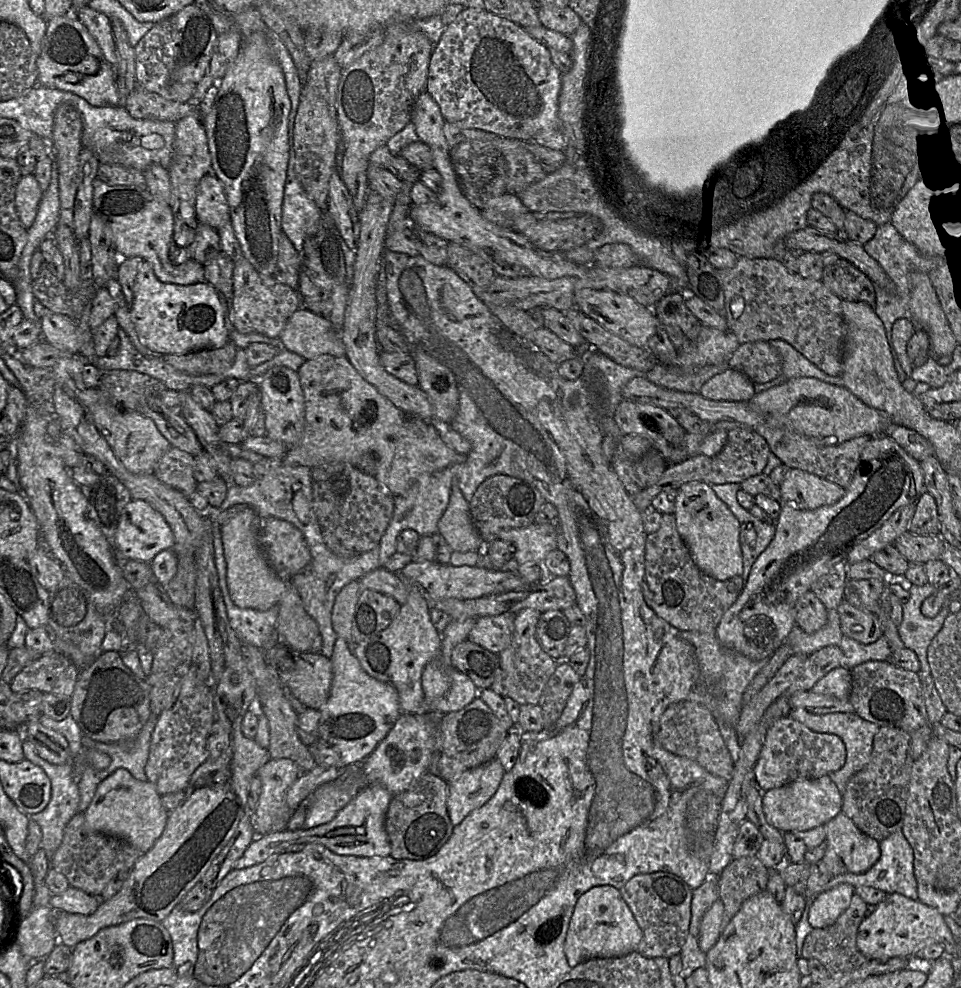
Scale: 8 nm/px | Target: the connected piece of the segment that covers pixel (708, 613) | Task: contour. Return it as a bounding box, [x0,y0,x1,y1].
[645,514,745,632]

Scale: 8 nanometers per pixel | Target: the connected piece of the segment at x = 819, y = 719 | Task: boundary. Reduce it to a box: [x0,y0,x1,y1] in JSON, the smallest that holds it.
[788,708,880,795]

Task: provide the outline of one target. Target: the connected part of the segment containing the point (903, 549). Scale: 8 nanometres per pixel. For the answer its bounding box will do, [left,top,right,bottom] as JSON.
[895,530,944,563]

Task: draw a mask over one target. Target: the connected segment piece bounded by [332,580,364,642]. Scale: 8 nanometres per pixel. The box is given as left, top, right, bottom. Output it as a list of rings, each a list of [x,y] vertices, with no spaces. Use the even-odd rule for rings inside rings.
[[[360,580],[345,585],[335,599],[332,610],[332,626],[338,637],[352,641],[352,624],[358,599],[364,591]]]

